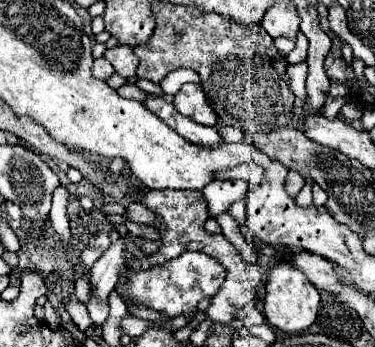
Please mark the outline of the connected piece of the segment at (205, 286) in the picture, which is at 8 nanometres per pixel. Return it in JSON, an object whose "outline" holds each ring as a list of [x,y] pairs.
{"outline":[[[183,253],[147,271],[128,270],[127,283],[123,285],[117,283],[117,291],[121,293],[123,299],[131,297],[167,317],[177,317],[177,315],[193,315],[197,303],[201,299],[211,299],[219,291],[223,281],[225,281],[225,269],[213,257],[205,253]]]}

